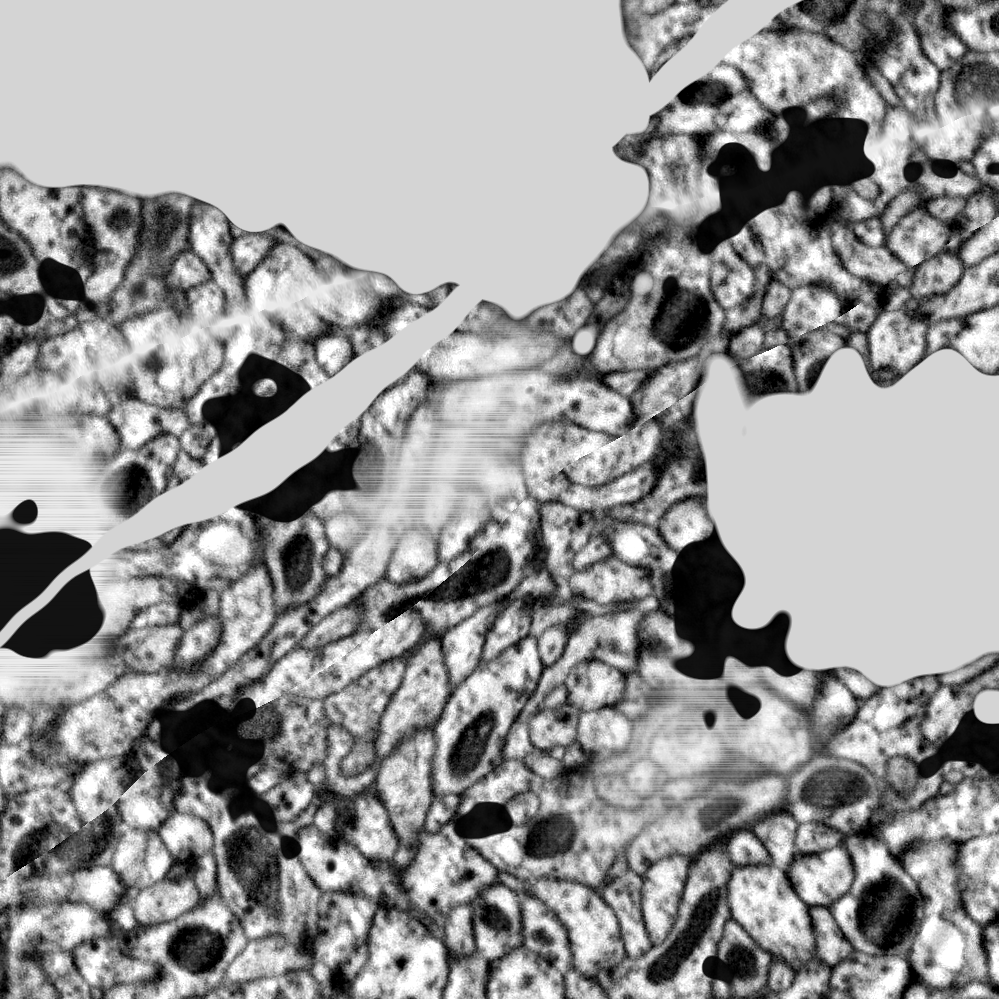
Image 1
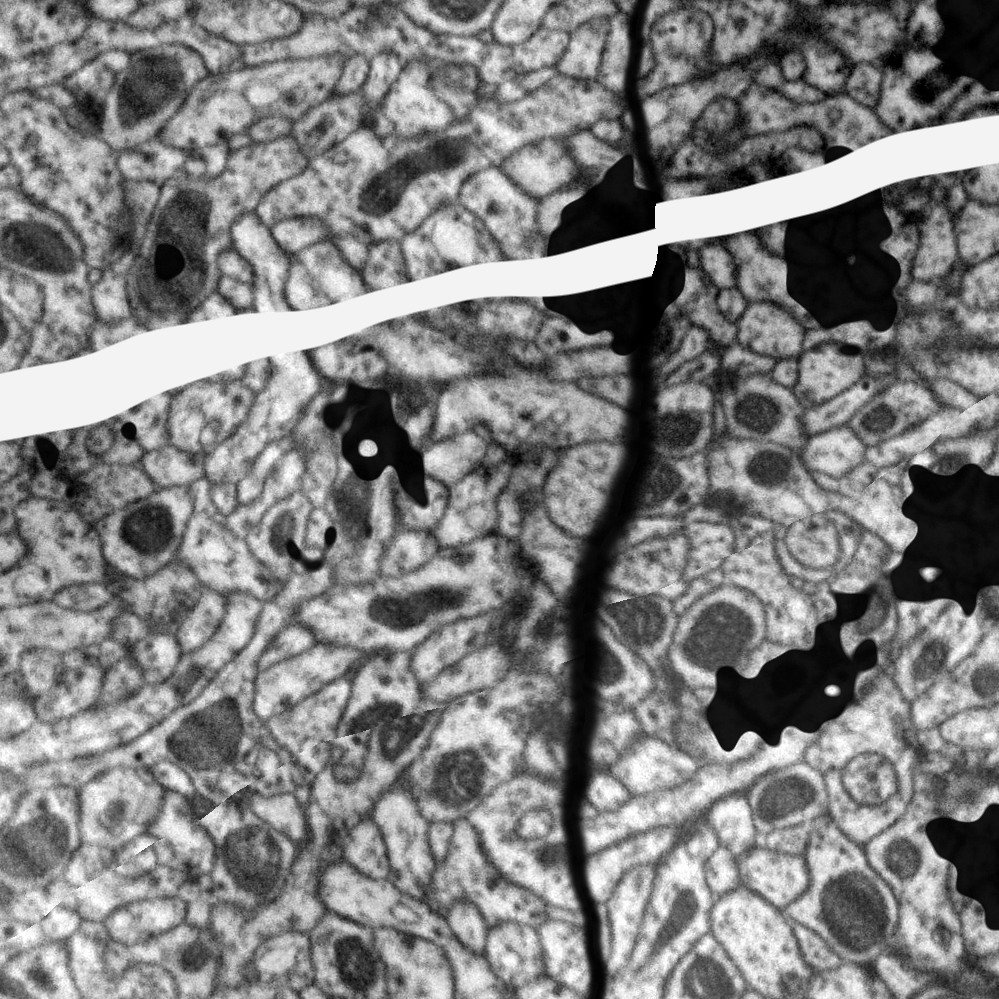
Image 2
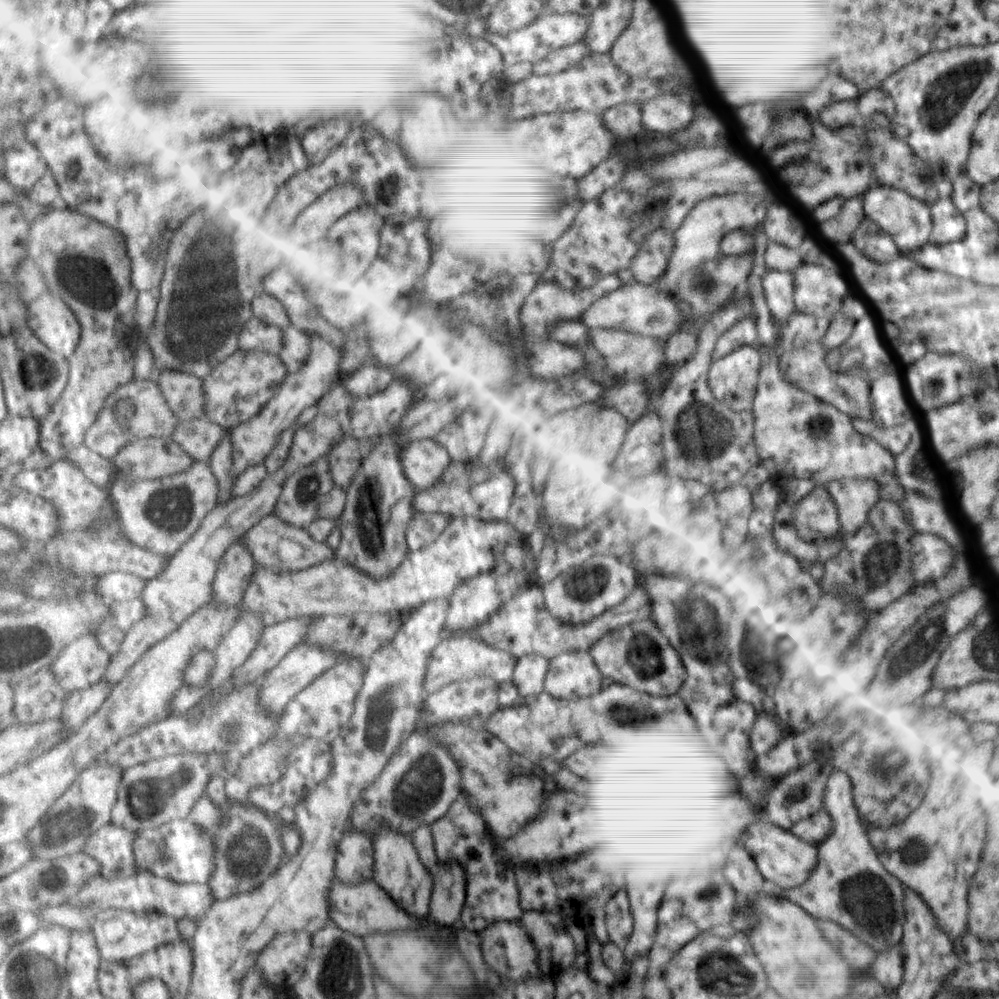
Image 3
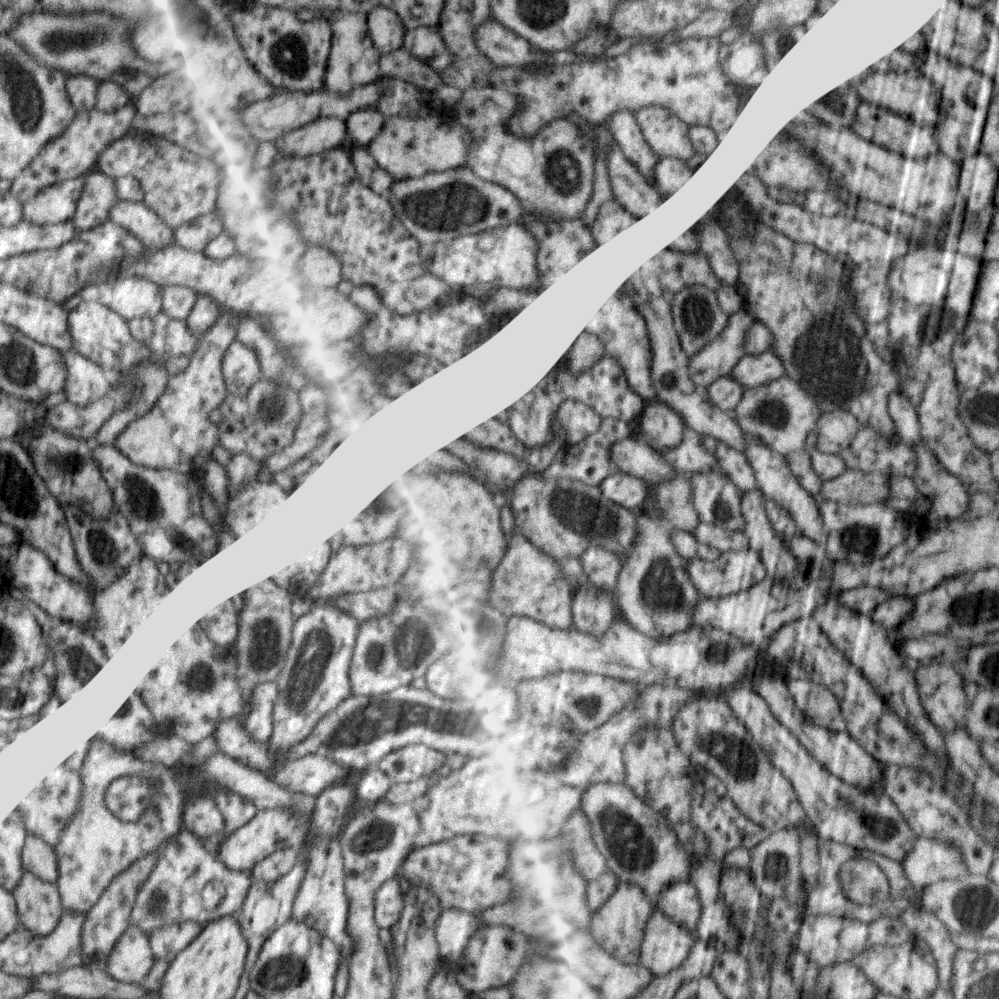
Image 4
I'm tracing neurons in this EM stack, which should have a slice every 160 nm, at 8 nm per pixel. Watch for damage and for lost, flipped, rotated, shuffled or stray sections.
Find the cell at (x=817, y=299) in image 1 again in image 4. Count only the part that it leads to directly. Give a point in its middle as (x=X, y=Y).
(x=178, y=302)

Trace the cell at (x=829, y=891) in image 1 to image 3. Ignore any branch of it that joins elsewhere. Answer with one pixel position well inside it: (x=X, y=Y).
(x=785, y=861)

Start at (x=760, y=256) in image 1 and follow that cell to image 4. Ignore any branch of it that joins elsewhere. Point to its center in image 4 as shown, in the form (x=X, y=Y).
(x=199, y=234)

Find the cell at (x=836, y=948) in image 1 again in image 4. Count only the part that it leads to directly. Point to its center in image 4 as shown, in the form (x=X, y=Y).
(x=166, y=943)

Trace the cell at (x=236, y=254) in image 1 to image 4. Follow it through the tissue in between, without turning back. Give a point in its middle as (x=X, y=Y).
(x=628, y=189)

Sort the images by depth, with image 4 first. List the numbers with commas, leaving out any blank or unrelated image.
4, 3, 2, 1

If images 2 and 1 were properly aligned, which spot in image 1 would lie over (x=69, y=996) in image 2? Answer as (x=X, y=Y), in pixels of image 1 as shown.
(x=87, y=995)

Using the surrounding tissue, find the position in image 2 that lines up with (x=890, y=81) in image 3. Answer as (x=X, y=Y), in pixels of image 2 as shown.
(x=875, y=65)

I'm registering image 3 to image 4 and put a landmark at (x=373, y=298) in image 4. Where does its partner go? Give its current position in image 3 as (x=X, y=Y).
(x=616, y=290)

